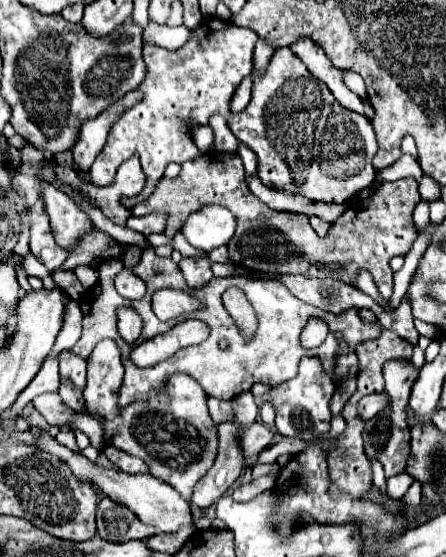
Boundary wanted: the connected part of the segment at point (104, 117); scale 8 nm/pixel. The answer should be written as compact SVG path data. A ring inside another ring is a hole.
M128 92L124 98L120 98L118 102L114 102L106 112L102 112L94 120L88 120L80 128L80 136L78 136L78 140L76 140L74 148L72 148L72 156L74 156L74 164L82 172L90 170L94 158L104 148L108 130L114 124L114 114L118 114L118 110L122 110L122 106L134 106L136 100L138 100L138 92Z

